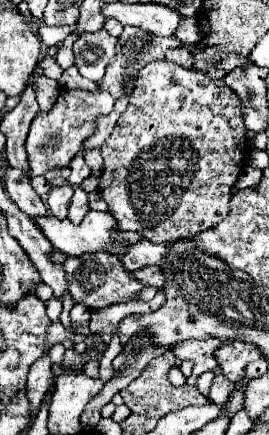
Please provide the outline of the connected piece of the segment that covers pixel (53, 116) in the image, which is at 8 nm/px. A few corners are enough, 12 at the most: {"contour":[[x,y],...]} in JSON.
{"contour":[[60,91],[32,121],[30,177],[64,169],[108,115],[108,91]]}

